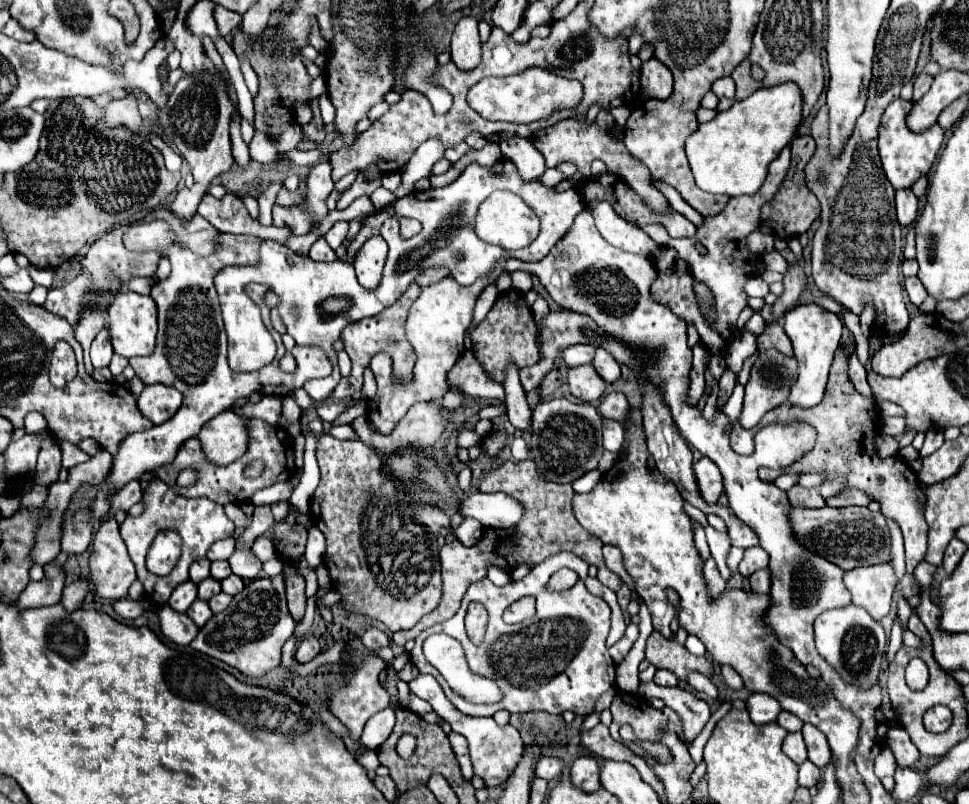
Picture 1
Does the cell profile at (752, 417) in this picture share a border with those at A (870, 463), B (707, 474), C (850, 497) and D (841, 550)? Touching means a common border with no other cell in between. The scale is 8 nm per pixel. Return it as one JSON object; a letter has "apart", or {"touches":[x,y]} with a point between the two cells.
{"A":{"touches":[760,418]},"B":"apart","C":"apart","D":"apart"}

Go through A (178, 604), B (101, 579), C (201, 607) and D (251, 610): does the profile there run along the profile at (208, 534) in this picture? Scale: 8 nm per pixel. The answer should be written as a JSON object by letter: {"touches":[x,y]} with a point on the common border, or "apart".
{"A":{"touches":[175,588]},"B":{"touches":[127,551]},"C":"apart","D":"apart"}

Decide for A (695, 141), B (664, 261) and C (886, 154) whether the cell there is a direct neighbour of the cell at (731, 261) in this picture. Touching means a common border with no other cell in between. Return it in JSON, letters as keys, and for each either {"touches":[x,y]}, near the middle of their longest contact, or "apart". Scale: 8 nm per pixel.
{"A":{"touches":[765,177]},"B":{"touches":[707,323]},"C":"apart"}

